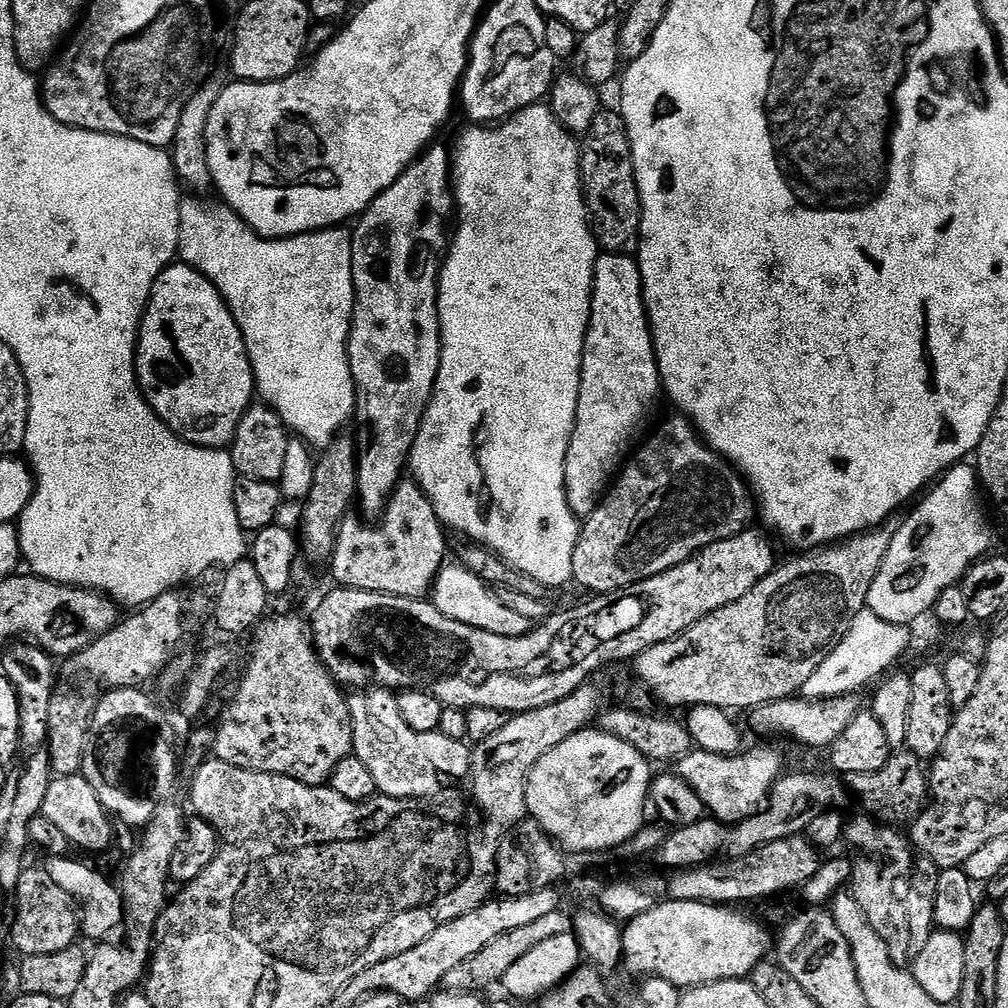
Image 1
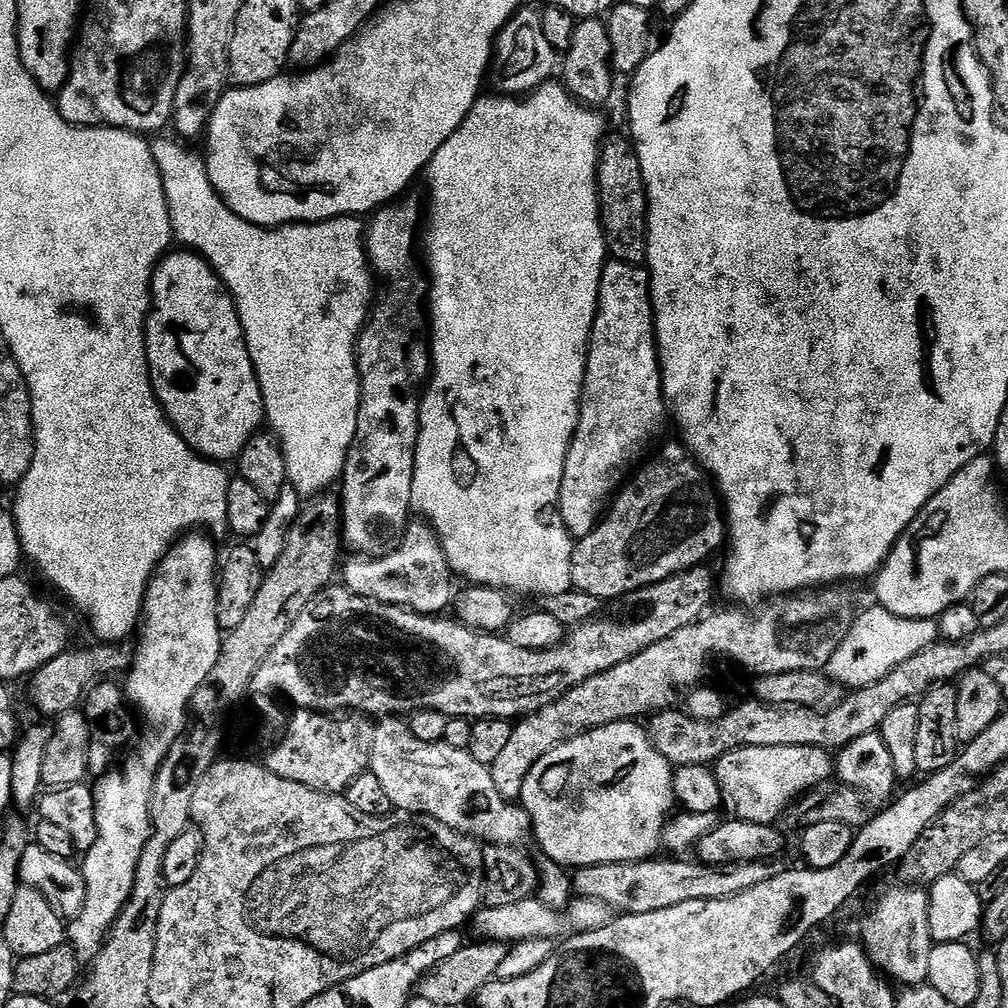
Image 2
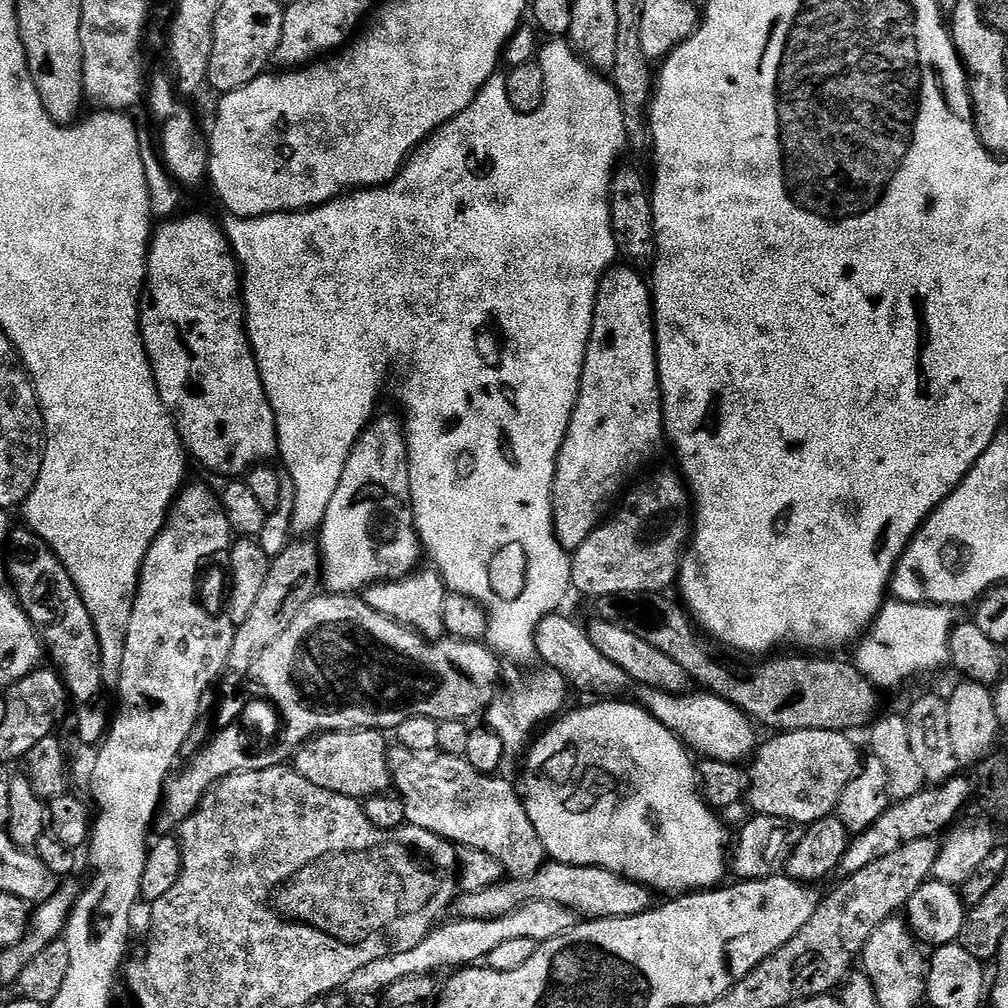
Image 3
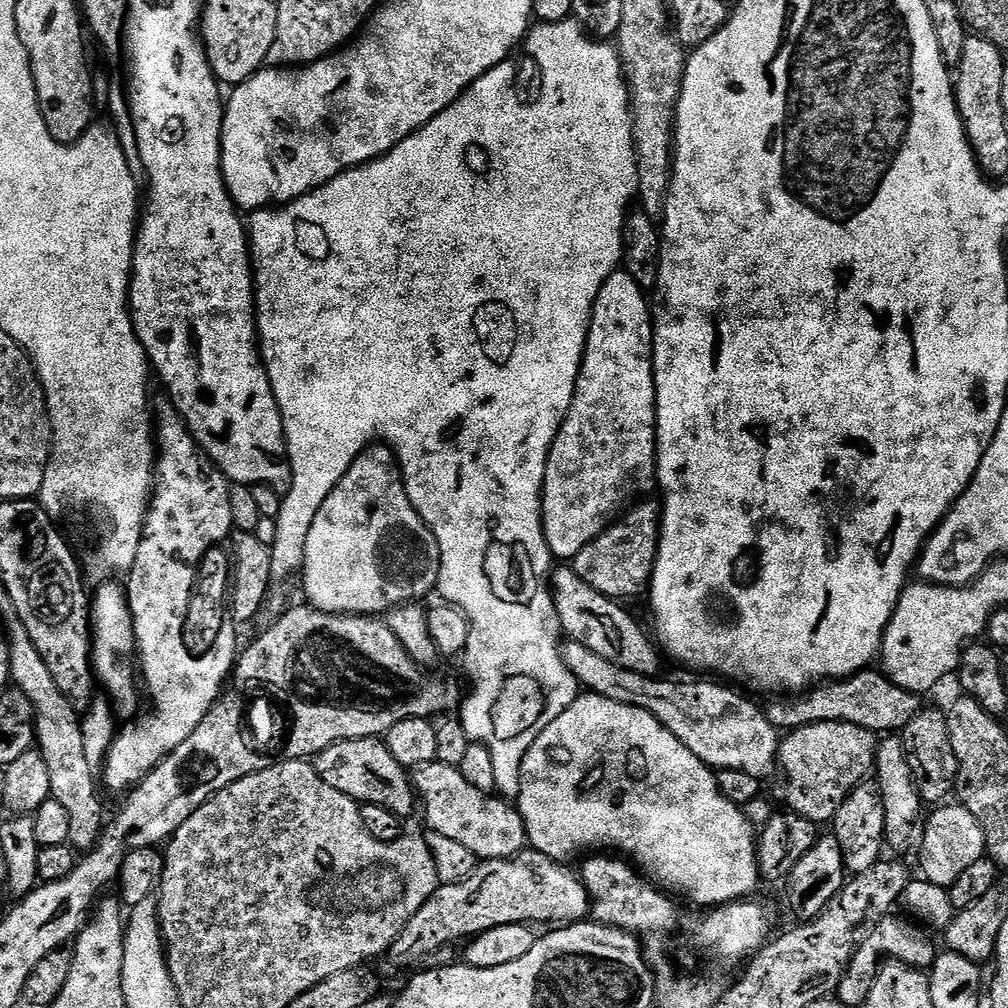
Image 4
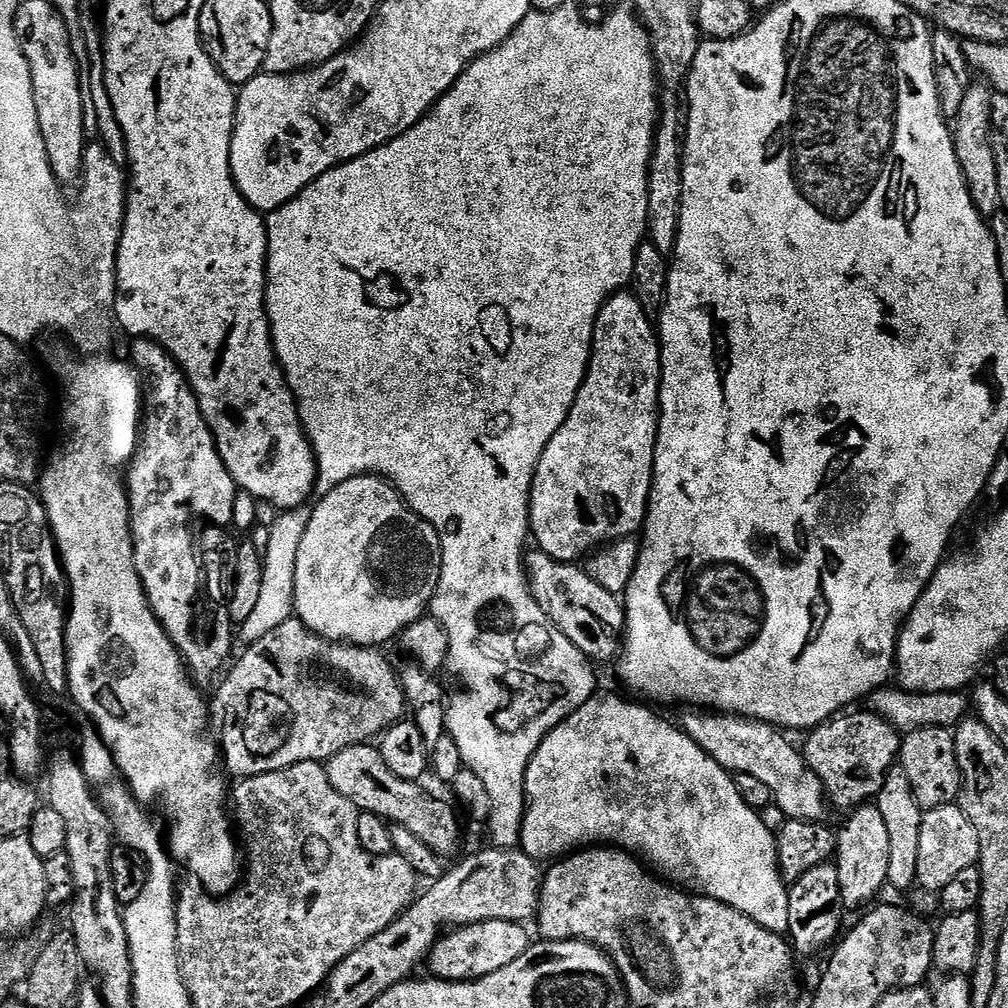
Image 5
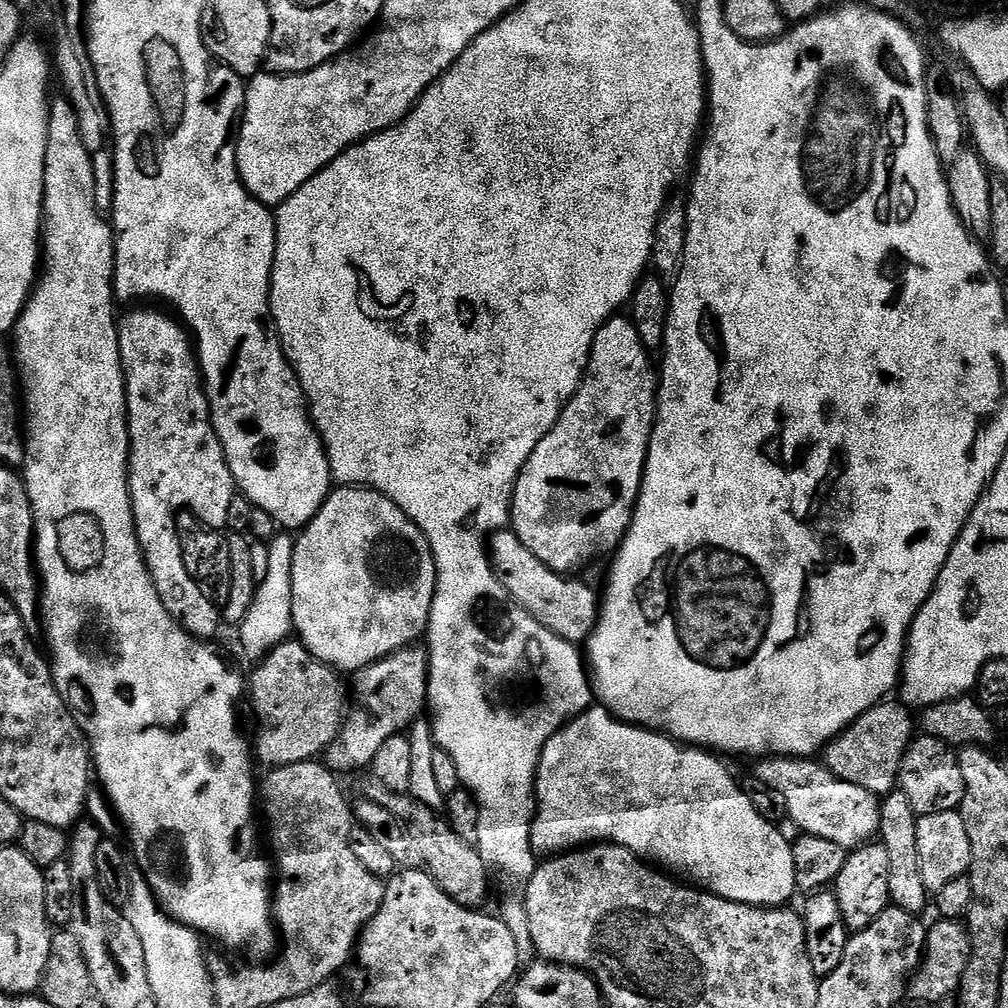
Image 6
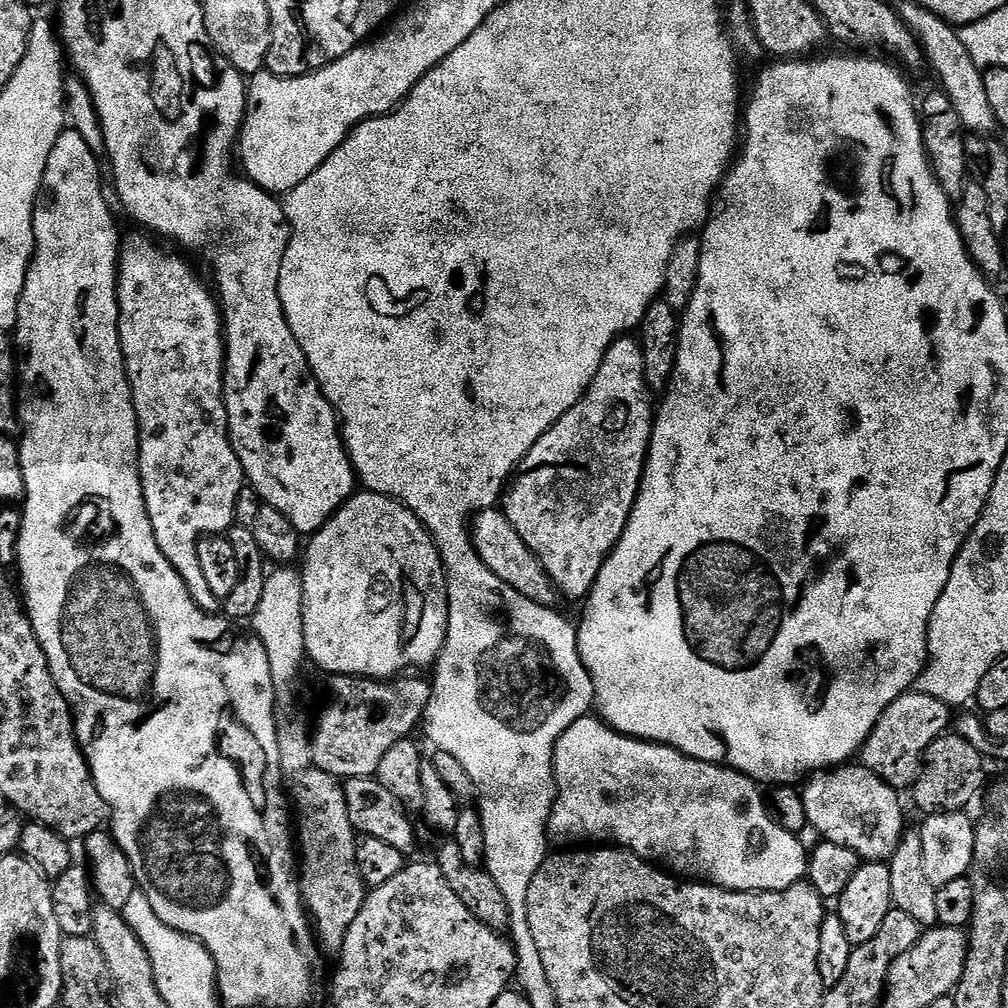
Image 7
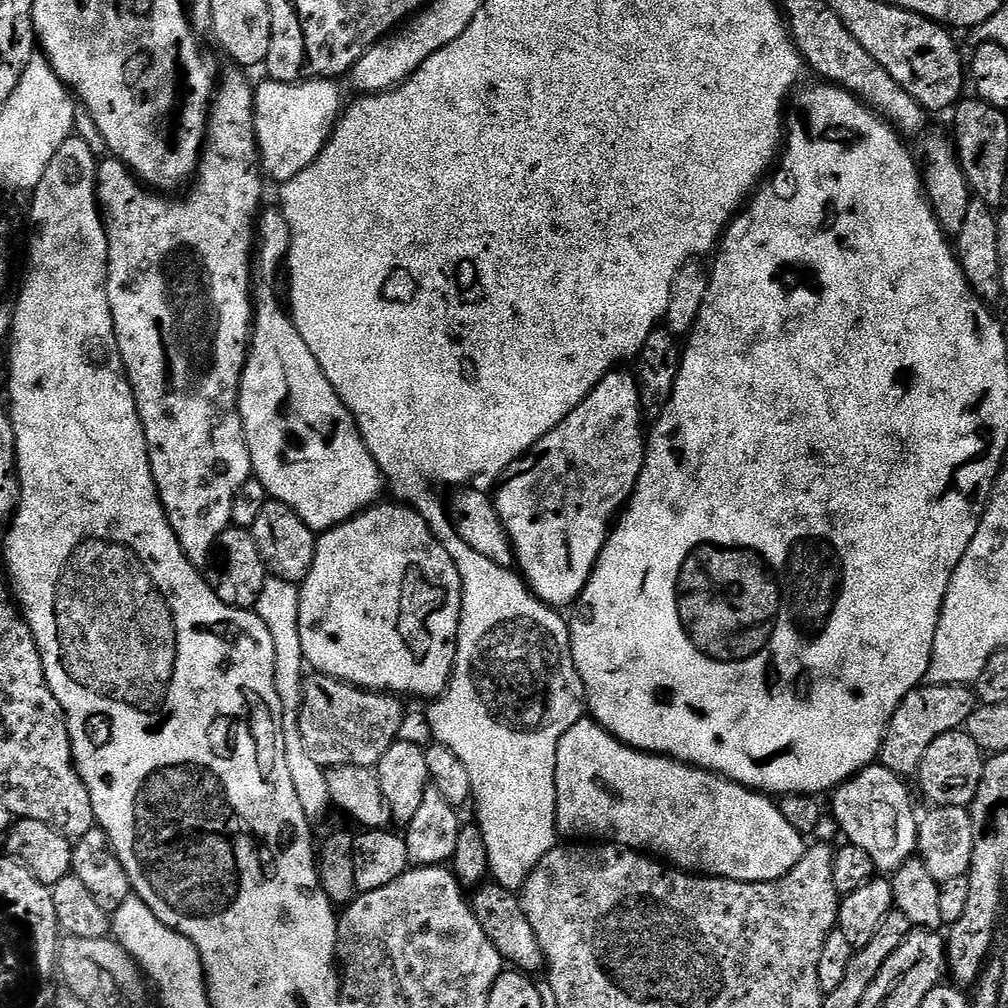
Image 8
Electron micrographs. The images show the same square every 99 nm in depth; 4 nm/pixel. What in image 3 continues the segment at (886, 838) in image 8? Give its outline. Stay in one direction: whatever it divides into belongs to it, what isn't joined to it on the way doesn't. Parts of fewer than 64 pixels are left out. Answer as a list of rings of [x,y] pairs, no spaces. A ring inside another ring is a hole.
[[[560,615],[547,616],[536,627],[536,656],[544,659],[551,671],[562,674],[575,691],[577,688],[580,692],[597,692],[600,698],[619,697],[616,695],[630,684],[622,666],[614,666],[614,662],[610,662],[610,658],[590,642],[583,623],[575,624],[570,617]],[[643,686],[635,689],[635,699],[639,701],[642,707],[651,713],[656,720],[662,722],[664,726],[675,733],[681,741],[693,752],[700,753],[701,757],[711,760],[720,760],[730,763],[741,763],[742,758],[747,759],[757,747],[758,739],[756,740],[756,726],[752,718],[745,715],[740,708],[734,706],[725,699],[718,698],[712,692],[699,691],[694,695],[694,692],[689,694],[672,694],[657,689],[645,688]]]

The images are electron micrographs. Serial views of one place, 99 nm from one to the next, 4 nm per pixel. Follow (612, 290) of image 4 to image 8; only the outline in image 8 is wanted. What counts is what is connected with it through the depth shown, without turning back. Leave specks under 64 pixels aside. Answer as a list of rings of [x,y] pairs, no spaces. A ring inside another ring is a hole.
[[[620,371],[608,372],[557,428],[512,463],[504,471],[503,483],[494,492],[496,509],[512,539],[516,564],[523,579],[541,602],[557,610],[563,609],[563,604],[575,605],[576,599],[584,593],[608,533],[636,491],[640,471],[644,469],[646,413],[640,407],[635,375],[631,371]]]

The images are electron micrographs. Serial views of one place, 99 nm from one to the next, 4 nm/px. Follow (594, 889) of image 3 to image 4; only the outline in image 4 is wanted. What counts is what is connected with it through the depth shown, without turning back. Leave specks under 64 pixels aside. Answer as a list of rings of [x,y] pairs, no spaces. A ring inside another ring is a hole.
[[[525,850],[520,853],[518,856],[513,856],[510,860],[486,860],[476,865],[476,871],[470,874],[470,878],[466,878],[462,882],[457,884],[440,884],[437,887],[436,893],[432,895],[422,906],[422,910],[418,910],[418,914],[414,914],[414,918],[410,920],[402,930],[402,934],[397,940],[392,943],[392,947],[388,949],[386,956],[387,959],[392,959],[394,963],[401,964],[404,968],[415,969],[417,966],[415,964],[420,964],[423,962],[427,956],[435,957],[444,949],[447,949],[449,946],[452,946],[455,940],[464,940],[467,941],[473,936],[481,936],[486,930],[494,930],[498,926],[510,926],[511,924],[527,924],[529,926],[537,926],[536,924],[548,924],[553,920],[553,925],[556,926],[567,926],[569,924],[574,924],[580,921],[583,921],[585,917],[589,915],[590,912],[590,897],[586,886],[584,885],[583,879],[579,875],[576,876],[574,873],[568,869],[569,865],[567,863],[551,860],[546,854],[537,852],[535,850]]]

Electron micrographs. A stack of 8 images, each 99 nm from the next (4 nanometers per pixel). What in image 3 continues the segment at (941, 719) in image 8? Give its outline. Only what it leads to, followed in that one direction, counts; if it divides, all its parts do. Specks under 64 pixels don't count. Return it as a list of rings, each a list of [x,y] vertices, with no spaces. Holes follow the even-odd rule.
[[[794,730],[773,735],[773,740],[768,740],[755,749],[751,757],[752,765],[746,768],[748,777],[748,790],[746,804],[757,816],[770,818],[786,818],[790,822],[807,826],[818,822],[822,818],[833,815],[842,798],[842,790],[856,776],[857,769],[862,763],[862,755],[856,749],[856,744],[851,740],[847,731],[835,732],[834,730]]]

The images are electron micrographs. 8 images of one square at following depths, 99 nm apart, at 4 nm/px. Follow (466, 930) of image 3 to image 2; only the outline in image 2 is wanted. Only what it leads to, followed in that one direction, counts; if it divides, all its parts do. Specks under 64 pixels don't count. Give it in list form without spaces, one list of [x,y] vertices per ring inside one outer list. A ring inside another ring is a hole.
[[[539,897],[523,899],[513,905],[500,907],[481,907],[470,921],[476,938],[481,941],[513,944],[518,941],[542,938],[558,942],[571,936],[588,933],[590,930],[601,929],[614,919],[614,909],[601,899],[575,897],[565,909],[546,906]]]

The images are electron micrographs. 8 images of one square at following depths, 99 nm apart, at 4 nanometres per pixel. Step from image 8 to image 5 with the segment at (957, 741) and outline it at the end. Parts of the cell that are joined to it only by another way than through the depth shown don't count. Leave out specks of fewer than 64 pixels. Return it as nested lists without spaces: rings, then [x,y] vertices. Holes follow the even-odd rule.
[[[916,728],[903,737],[898,764],[910,778],[914,798],[927,810],[955,804],[960,799],[962,777],[956,753],[956,734],[951,728]]]

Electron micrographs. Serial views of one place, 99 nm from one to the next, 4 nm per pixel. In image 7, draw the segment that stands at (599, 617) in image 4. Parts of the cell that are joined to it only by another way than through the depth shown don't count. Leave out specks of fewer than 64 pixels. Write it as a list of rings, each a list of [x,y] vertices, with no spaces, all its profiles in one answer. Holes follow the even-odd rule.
[[[499,507],[477,512],[470,521],[470,531],[474,550],[478,554],[478,558],[482,558],[482,562],[486,566],[486,570],[490,570],[490,574],[502,578],[502,582],[506,582],[506,586],[518,590],[518,594],[530,598],[530,602],[538,602],[549,610],[557,607],[558,589],[556,585],[546,574],[542,562],[538,562],[538,558],[532,553],[530,546],[526,546],[526,542],[522,542],[518,530],[514,530],[514,526],[510,526],[510,522]]]

